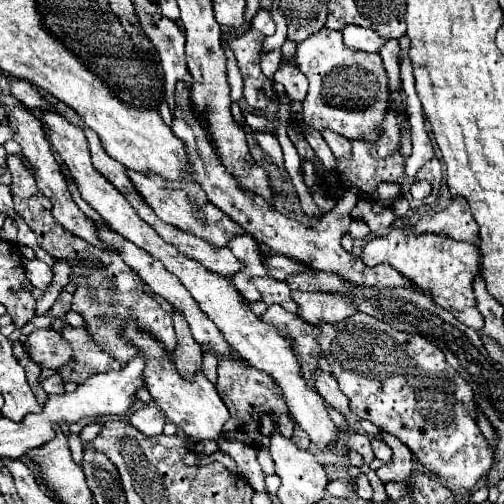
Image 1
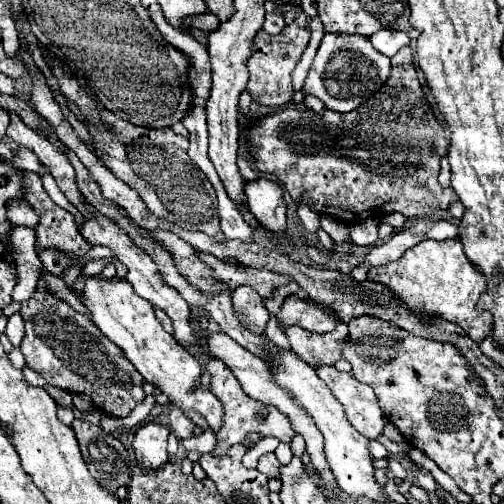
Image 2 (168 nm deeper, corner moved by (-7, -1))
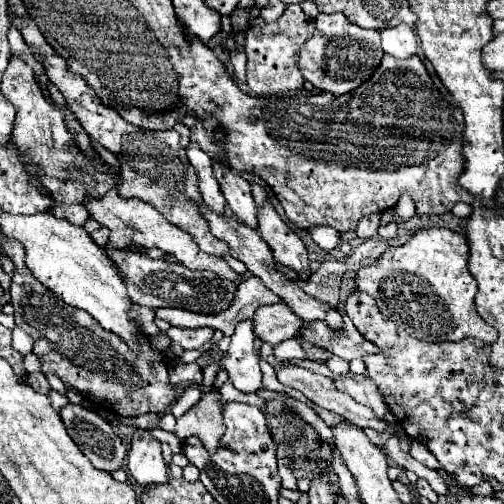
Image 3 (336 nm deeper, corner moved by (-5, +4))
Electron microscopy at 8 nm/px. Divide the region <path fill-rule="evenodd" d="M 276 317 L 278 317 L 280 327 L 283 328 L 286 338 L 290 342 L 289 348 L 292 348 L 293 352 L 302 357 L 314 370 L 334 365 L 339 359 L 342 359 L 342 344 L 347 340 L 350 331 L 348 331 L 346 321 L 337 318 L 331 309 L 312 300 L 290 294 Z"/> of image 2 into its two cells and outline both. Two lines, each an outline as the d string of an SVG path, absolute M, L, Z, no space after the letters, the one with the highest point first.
M295 294L287 296L276 317L278 317L281 328L288 325L298 325L302 329L318 334L336 329L336 325L341 320L335 316L335 312L331 309Z
M340 320L336 329L323 334L311 333L298 325L288 325L283 331L290 342L289 348L292 348L293 352L302 357L314 370L334 365L342 359L342 344L350 332L344 320Z

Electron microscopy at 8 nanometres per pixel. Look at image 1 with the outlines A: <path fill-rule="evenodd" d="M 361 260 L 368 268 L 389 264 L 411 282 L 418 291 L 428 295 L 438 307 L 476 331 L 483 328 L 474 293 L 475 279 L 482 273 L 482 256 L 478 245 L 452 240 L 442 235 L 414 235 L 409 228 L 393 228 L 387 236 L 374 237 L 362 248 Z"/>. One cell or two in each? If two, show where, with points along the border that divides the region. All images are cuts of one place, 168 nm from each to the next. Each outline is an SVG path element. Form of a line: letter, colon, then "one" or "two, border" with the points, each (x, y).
A: one

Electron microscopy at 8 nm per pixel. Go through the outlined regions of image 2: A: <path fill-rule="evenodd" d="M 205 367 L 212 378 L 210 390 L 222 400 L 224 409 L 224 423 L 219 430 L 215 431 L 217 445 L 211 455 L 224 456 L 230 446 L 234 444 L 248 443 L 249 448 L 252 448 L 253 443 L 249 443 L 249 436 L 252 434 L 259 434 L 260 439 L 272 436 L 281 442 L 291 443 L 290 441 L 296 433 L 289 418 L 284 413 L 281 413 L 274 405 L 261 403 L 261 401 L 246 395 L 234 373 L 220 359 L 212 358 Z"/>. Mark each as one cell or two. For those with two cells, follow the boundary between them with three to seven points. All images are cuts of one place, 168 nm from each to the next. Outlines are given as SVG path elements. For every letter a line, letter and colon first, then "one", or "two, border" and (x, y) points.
A: one

